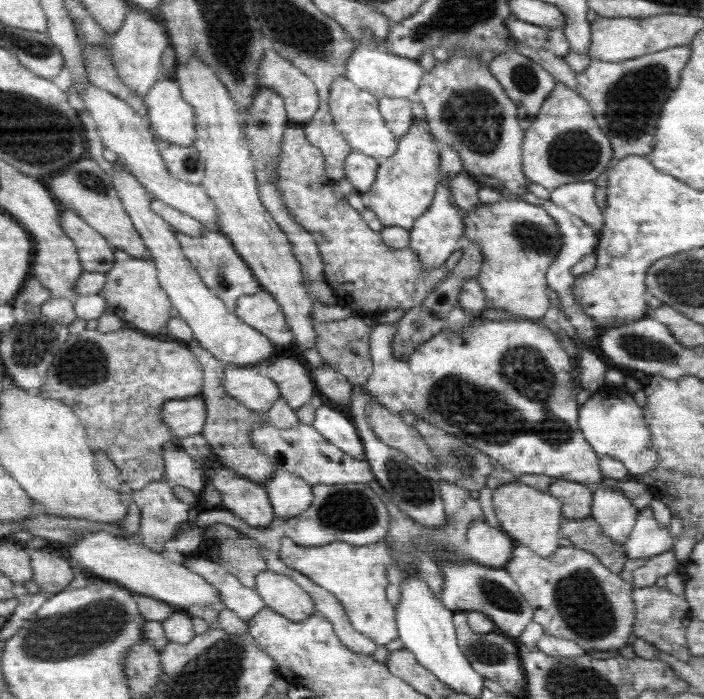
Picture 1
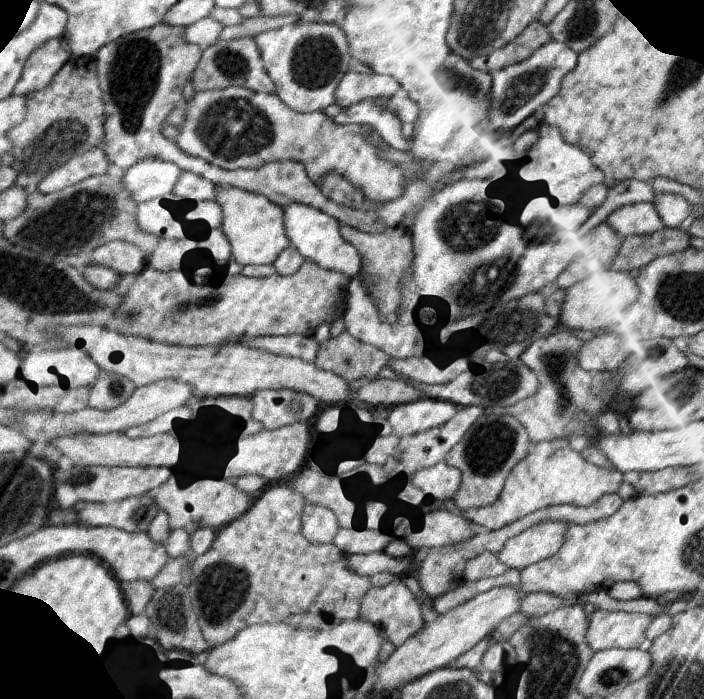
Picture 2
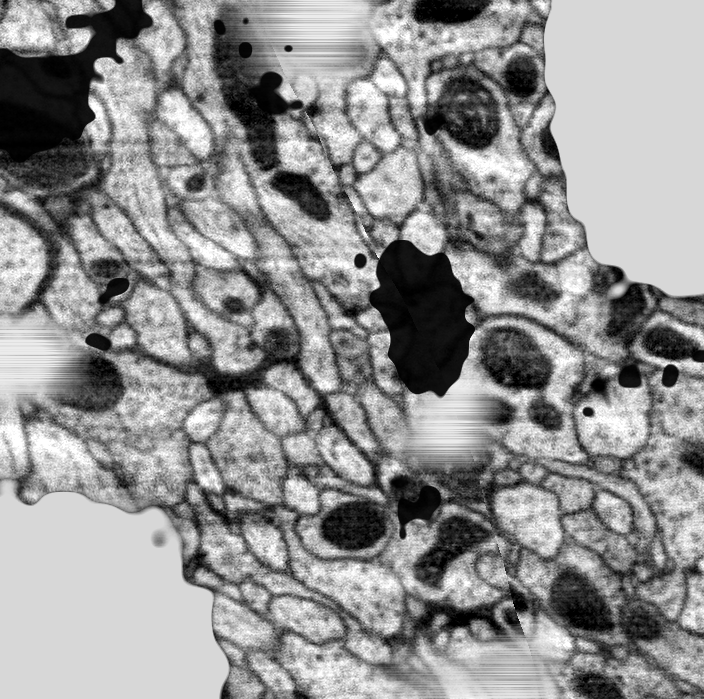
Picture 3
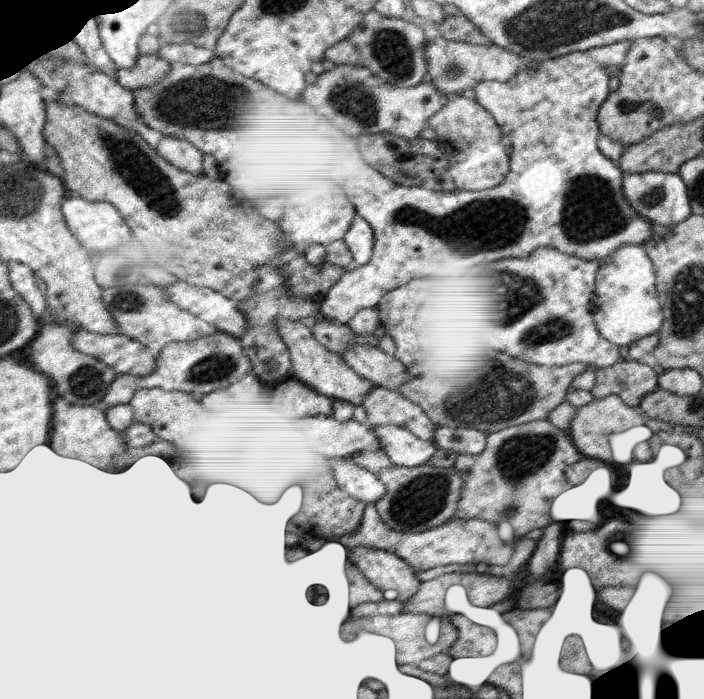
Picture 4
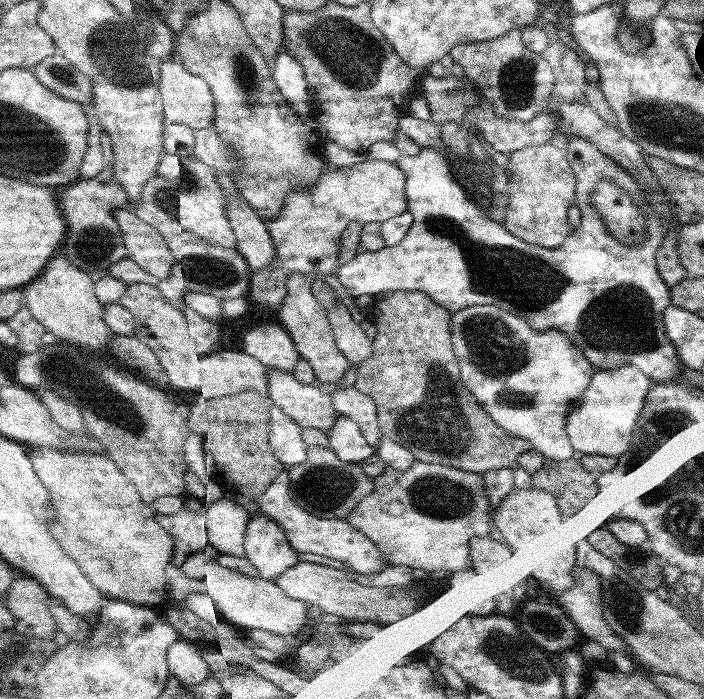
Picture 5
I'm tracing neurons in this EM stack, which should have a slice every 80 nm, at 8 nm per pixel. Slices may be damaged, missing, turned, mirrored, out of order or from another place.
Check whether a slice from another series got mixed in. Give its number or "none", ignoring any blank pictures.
none

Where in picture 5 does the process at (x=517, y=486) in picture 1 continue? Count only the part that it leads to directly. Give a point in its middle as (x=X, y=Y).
(x=531, y=521)

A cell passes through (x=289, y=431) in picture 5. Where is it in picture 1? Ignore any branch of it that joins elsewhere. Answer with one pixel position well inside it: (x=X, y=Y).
(x=291, y=495)

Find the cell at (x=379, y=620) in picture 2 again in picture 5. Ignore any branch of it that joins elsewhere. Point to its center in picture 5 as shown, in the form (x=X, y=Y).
(x=193, y=530)

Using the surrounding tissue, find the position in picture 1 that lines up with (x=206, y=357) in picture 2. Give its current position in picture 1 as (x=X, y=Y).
(x=267, y=226)

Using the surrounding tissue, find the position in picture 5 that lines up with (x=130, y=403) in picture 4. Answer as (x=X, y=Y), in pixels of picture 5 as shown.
(x=122, y=286)

